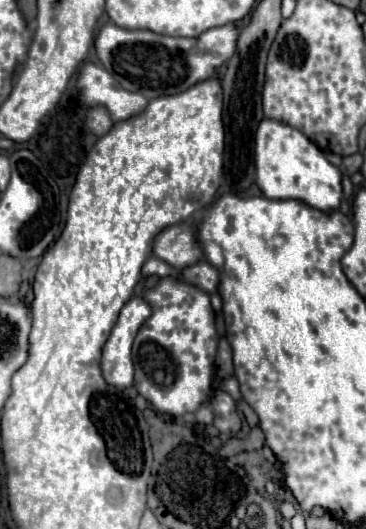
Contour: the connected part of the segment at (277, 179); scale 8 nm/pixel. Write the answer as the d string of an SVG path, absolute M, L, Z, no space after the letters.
M264 118L258 124L254 140L256 184L270 200L300 200L312 208L330 212L340 206L342 184L340 170L332 166L314 142L310 142L300 130L282 124L278 120Z

